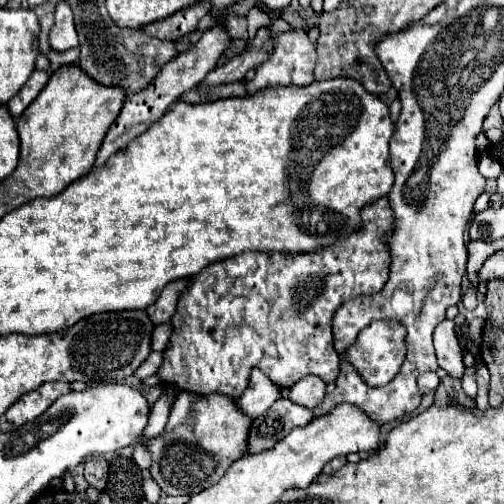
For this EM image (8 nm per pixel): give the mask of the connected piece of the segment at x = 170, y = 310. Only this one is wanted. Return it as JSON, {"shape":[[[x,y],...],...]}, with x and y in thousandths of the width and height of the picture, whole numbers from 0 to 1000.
{"shape":[[[363,550],[363,558],[335,562],[319,577],[319,589],[292,613],[292,621],[308,645],[331,641],[335,629],[343,629],[347,609],[351,609],[351,589],[359,589],[359,573],[367,573],[367,565],[375,565],[375,558],[379,558],[379,550]]]}

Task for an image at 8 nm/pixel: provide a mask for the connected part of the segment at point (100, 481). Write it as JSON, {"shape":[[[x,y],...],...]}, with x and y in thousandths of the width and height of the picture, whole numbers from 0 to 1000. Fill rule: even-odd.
{"shape":[[[181,907],[169,915],[169,954],[192,970],[208,970],[212,962],[212,938],[216,938],[216,919],[204,907]]]}

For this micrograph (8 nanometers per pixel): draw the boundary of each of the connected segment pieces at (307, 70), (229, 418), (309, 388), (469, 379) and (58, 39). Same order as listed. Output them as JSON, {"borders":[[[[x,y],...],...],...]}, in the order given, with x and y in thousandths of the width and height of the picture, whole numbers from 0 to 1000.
{"borders":[[[[573,62],[573,65],[554,65],[542,69],[546,81],[546,101],[542,109],[518,125],[506,141],[506,157],[490,165],[490,185],[510,185],[526,173],[538,169],[613,169],[621,157],[621,137],[629,125],[629,93],[621,81],[613,81],[605,62]]],[[[359,776],[351,784],[351,796],[343,800],[335,835],[327,855],[300,871],[296,895],[304,903],[304,950],[315,958],[315,966],[331,982],[387,982],[419,962],[427,962],[442,938],[458,927],[458,919],[490,899],[486,867],[494,863],[494,843],[502,839],[498,827],[486,827],[486,819],[474,819],[466,792],[446,784],[383,784]]],[[[625,744],[601,748],[597,756],[589,756],[573,772],[573,792],[585,796],[589,804],[601,804],[601,808],[613,808],[613,812],[629,808],[641,788],[645,788],[645,760]]],[[[927,732],[923,736],[923,748],[919,748],[919,760],[915,760],[919,776],[927,788],[942,792],[946,788],[946,760],[942,760],[942,732]]],[[[121,2],[109,18],[109,46],[97,62],[97,89],[105,101],[133,101],[153,93],[153,62],[145,46],[145,26],[129,2]]]]}

